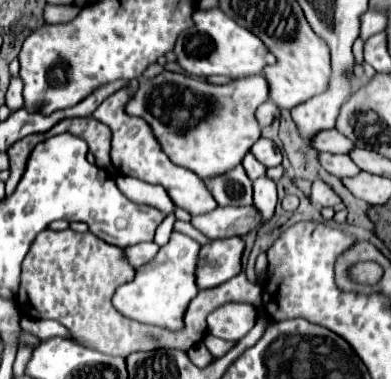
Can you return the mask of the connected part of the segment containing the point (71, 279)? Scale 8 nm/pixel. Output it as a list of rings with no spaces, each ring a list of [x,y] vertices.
[[[71,229],[65,231],[41,231],[33,241],[21,271],[21,287],[29,297],[31,315],[55,319],[63,323],[73,337],[85,345],[93,347],[107,355],[129,355],[133,351],[151,351],[151,349],[181,349],[203,341],[207,331],[207,315],[225,303],[251,303],[261,305],[261,285],[245,281],[245,273],[229,279],[221,287],[199,291],[197,297],[189,303],[185,313],[185,327],[181,331],[163,331],[163,329],[147,329],[145,325],[123,317],[111,305],[111,297],[115,289],[127,281],[131,281],[135,269],[123,259],[121,249],[97,239],[93,233],[75,233]]]

